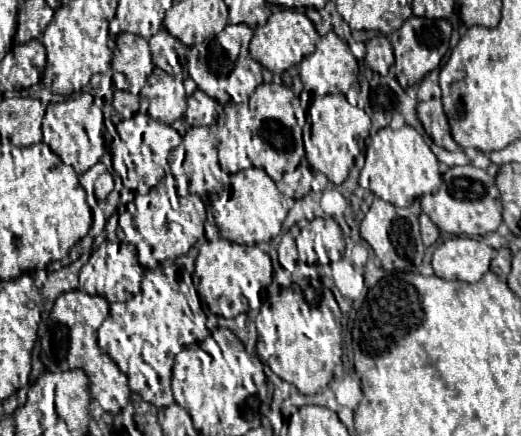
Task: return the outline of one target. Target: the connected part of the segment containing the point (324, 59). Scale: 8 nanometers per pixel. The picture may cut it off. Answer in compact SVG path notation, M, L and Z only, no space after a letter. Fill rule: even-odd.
M334 32L322 36L314 54L306 56L299 64L304 90L322 96L336 92L346 94L358 74L356 58L348 50L348 44Z

